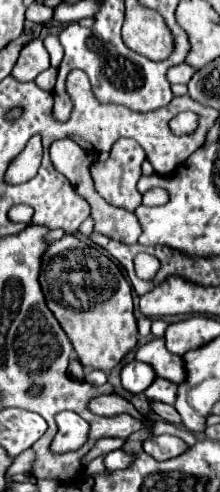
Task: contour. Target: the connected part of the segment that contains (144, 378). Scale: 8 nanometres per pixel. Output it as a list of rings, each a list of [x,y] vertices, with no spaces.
[[[130,361],[122,369],[122,387],[132,395],[144,393],[144,389],[148,389],[154,379],[156,373],[152,373],[152,367],[144,365],[142,361]]]

